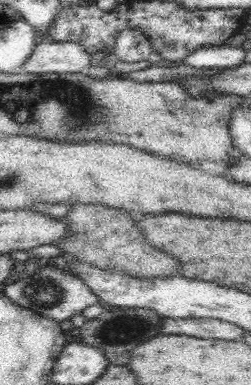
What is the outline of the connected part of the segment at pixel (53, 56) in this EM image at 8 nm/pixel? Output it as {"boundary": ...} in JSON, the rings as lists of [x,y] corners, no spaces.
{"boundary":[[[39,41],[22,66],[25,73],[83,73],[89,68],[91,56],[74,42]]]}

